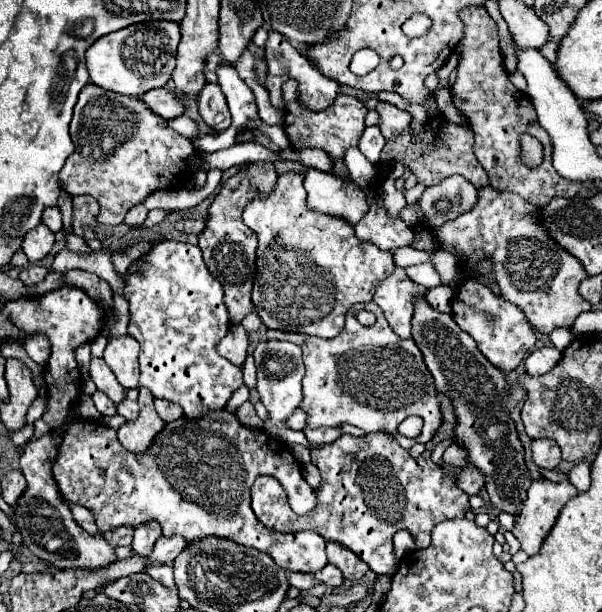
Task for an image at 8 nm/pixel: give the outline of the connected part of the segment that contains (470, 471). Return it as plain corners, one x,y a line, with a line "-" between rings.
467,463
463,469
457,471
455,475
455,481
457,485
469,493
469,495
479,495
479,491
483,489
485,481
483,481
483,473
479,473
479,469
475,469
475,465

